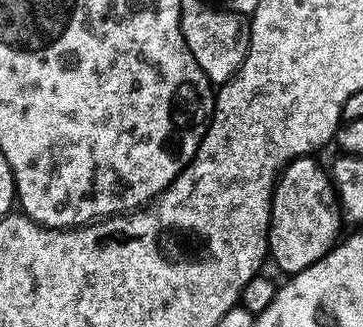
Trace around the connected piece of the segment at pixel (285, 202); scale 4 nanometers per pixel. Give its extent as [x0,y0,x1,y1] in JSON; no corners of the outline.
[267,156,339,274]

